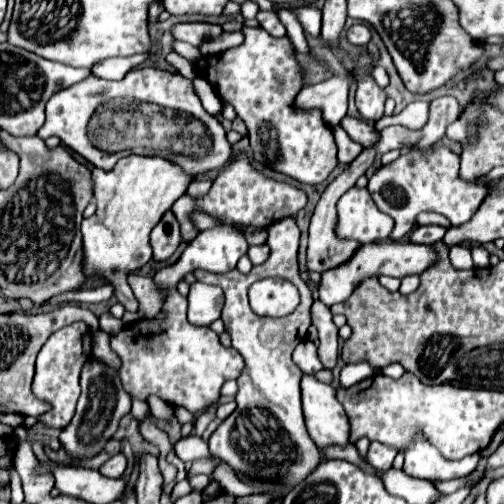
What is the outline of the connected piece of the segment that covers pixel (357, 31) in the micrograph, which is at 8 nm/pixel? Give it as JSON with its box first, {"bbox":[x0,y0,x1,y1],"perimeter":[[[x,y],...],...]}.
{"bbox":[346,24,372,46],"perimeter":[[[354,24],[354,26],[346,32],[346,38],[348,38],[352,44],[366,46],[366,44],[372,40],[372,34],[370,34],[370,28],[368,28],[366,24]]]}

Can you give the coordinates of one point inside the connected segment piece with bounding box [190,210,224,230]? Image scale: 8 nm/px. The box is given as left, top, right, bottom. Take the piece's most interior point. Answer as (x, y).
(202, 221)

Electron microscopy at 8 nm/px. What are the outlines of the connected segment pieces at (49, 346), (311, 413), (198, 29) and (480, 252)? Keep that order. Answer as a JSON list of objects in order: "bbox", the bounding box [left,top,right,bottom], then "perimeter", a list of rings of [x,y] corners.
[{"bbox":[32,322,92,428],"perimeter":[[[80,322],[61,328],[54,332],[48,342],[42,346],[38,360],[36,360],[36,374],[32,382],[32,392],[42,402],[50,404],[50,410],[38,416],[38,422],[46,428],[66,428],[68,422],[74,416],[76,400],[80,396],[80,372],[82,366],[90,360],[92,350],[92,338],[88,326]]]},{"bbox":[302,376,350,452],"perimeter":[[[314,376],[302,378],[302,408],[310,438],[316,442],[320,452],[332,444],[350,444],[350,424],[344,416],[344,408],[338,404],[330,384],[318,382]]]},{"bbox":[172,24,222,48],"perimeter":[[[178,24],[172,28],[172,34],[176,40],[200,48],[204,40],[216,40],[216,36],[222,36],[222,28],[216,24]]]},{"bbox":[471,245,490,268],"perimeter":[[[482,245],[472,247],[471,254],[476,268],[488,268],[490,266],[490,254]]]}]

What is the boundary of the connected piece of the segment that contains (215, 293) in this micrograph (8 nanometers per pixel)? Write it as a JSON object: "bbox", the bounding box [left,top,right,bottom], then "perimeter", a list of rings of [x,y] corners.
{"bbox":[188,282,224,326],"perimeter":[[[194,282],[188,294],[188,320],[196,326],[208,326],[220,318],[224,306],[224,294],[220,286],[208,286]]]}

